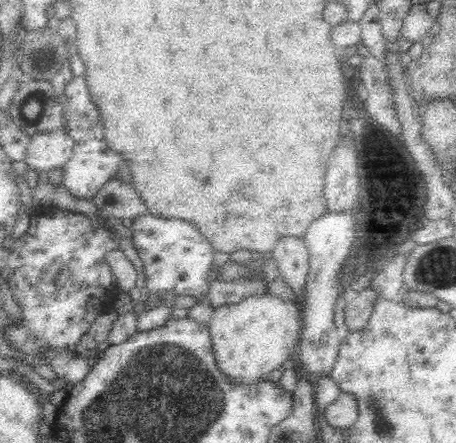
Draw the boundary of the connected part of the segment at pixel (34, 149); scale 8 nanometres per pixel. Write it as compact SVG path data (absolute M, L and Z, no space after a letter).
M66 122L60 129L36 132L29 141L25 162L33 170L46 173L62 164L73 154L75 141Z

